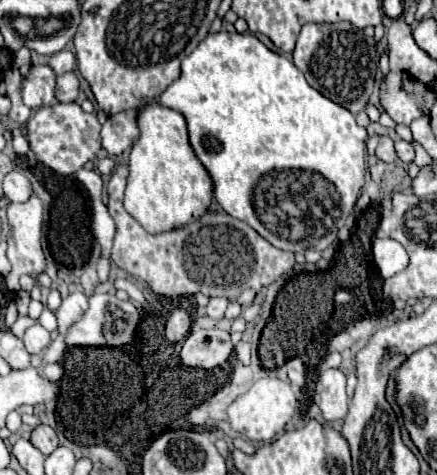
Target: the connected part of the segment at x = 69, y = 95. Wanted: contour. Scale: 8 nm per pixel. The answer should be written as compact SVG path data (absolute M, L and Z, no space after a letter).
M65 72L57 78L57 88L55 88L55 98L59 102L75 102L79 96L79 80L73 72Z

